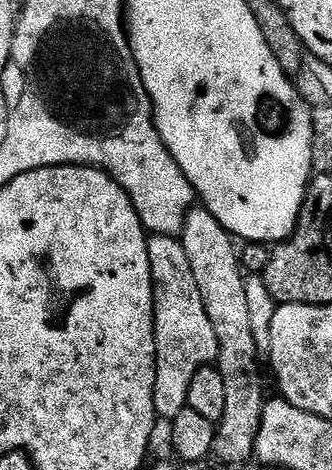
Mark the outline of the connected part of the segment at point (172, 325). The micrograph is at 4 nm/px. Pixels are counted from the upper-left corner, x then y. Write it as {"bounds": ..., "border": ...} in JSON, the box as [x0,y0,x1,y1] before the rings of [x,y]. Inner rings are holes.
{"bounds":[149,235,219,420],"border":[[[152,235],[149,238],[149,263],[153,277],[153,331],[157,349],[153,399],[158,419],[172,420],[188,407],[187,392],[195,374],[204,366],[216,363],[219,340],[215,328],[211,328],[207,308],[203,308],[203,296],[199,296],[199,284],[195,284],[195,272],[191,272],[191,260],[187,260],[180,237]]]}

